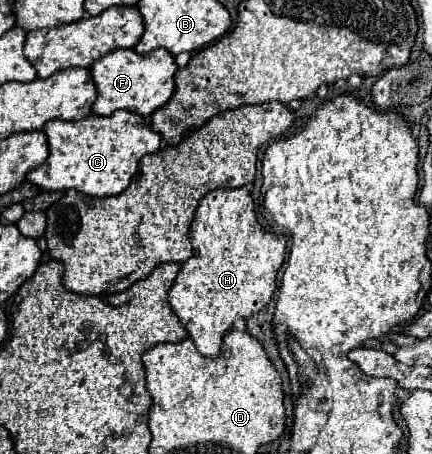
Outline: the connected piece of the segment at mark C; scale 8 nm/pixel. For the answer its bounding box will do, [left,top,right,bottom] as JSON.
[27,110,161,198]

